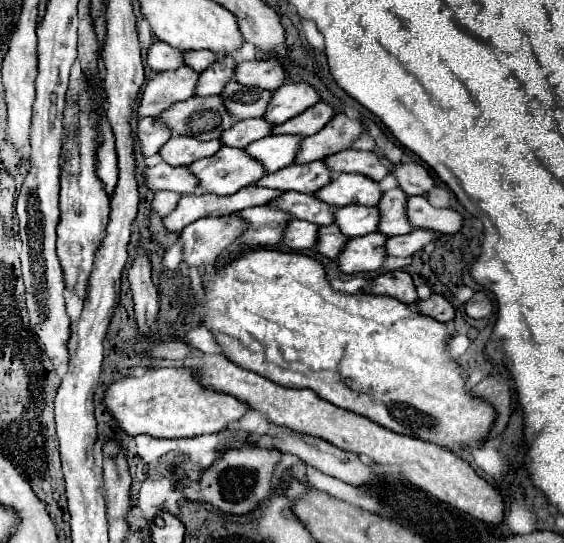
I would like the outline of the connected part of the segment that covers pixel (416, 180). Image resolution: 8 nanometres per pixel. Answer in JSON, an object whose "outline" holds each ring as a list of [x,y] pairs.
{"outline":[[[407,161],[403,165],[395,165],[393,173],[395,173],[401,189],[409,195],[425,195],[435,187],[435,179],[423,165]]]}

